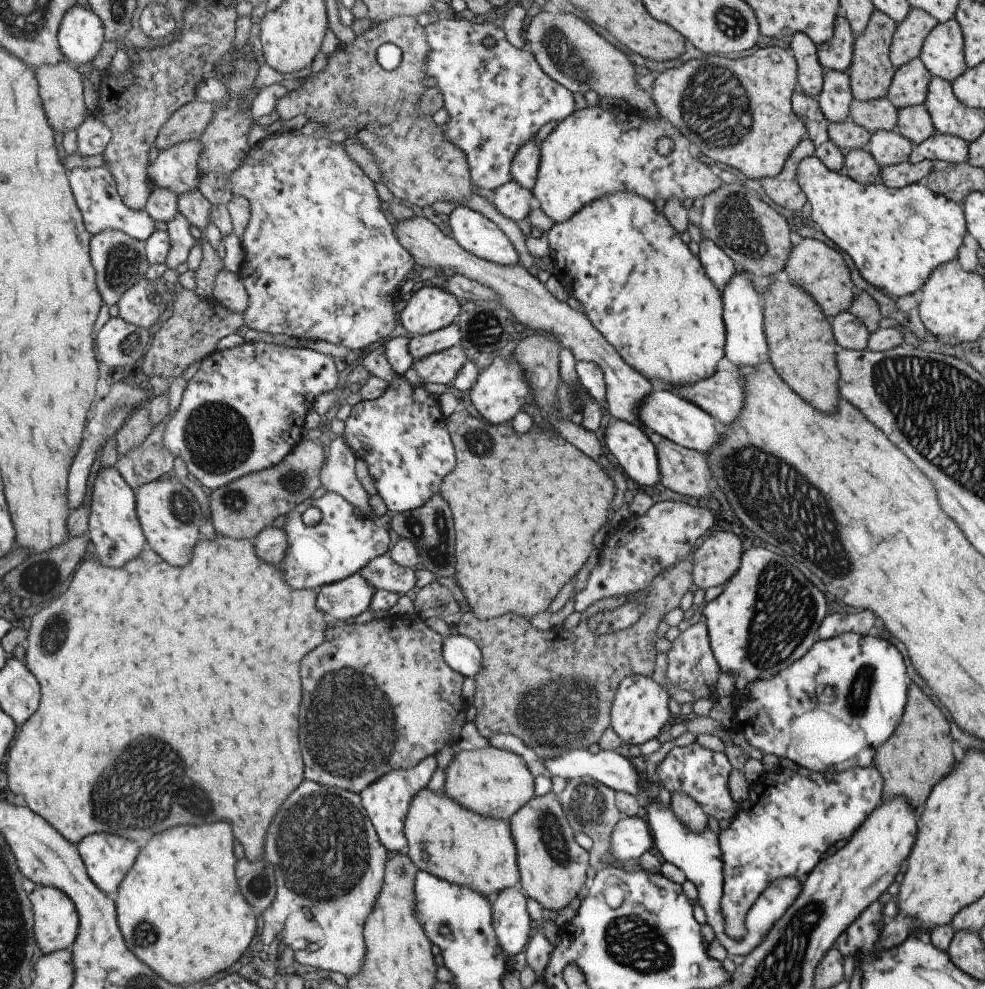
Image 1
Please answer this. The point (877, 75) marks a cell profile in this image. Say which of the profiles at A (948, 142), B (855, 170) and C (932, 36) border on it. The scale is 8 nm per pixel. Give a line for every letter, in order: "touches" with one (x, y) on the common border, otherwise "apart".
A: apart
B: apart
C: apart

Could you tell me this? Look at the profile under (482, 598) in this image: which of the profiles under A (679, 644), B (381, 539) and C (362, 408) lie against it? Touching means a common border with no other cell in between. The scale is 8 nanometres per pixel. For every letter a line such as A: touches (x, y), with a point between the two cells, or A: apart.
A: apart
B: apart
C: touches (453, 454)

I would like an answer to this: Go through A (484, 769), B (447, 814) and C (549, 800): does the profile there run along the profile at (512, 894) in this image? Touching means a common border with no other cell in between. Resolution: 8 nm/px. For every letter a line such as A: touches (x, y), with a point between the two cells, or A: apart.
A: apart
B: touches (501, 890)
C: touches (521, 891)

